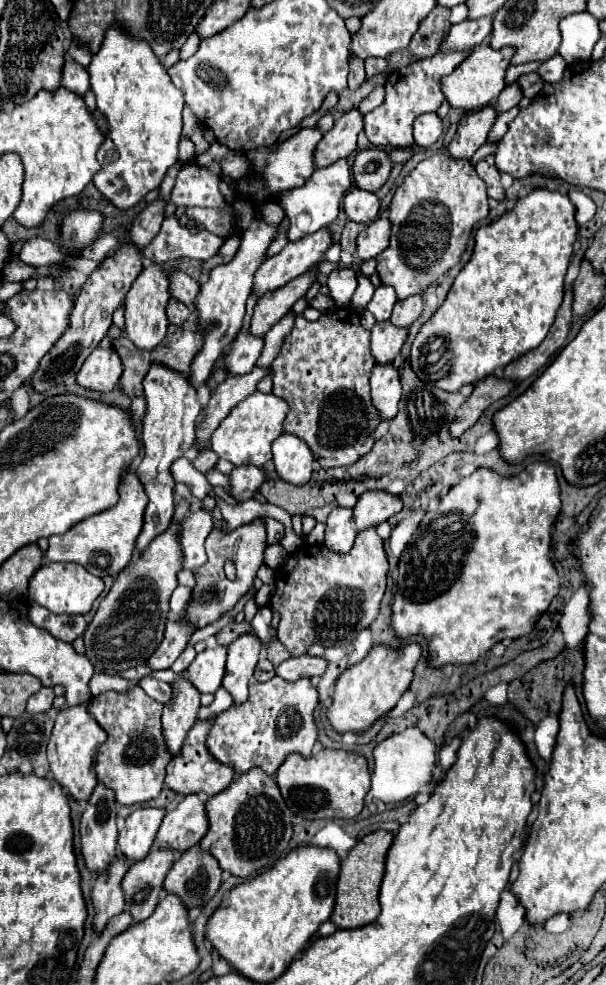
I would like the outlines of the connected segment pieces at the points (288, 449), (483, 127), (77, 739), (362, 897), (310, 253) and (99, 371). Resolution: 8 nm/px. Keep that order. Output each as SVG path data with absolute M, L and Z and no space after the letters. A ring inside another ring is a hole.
M282 433L272 443L272 455L278 475L294 485L304 485L310 481L314 469L314 455L308 445L290 433Z
M486 105L480 111L474 113L464 113L458 121L458 137L452 137L450 145L448 145L448 153L456 159L470 159L476 149L486 143L488 133L496 121L498 113L494 105Z
M92 699L66 707L58 713L54 731L48 743L48 761L50 761L50 771L54 773L54 779L80 803L88 801L92 795L92 789L96 787L96 751L98 747L106 741L106 731L98 725L98 721L92 717L88 711Z
M374 831L366 837L362 837L356 847L350 851L350 855L340 865L340 879L336 885L336 907L332 913L332 921L338 929L358 929L372 921L376 921L380 913L378 893L384 879L384 867L386 867L386 855L388 849L394 843L394 835L388 831Z
M328 225L322 227L322 229L318 229L318 231L312 233L312 235L306 235L306 237L302 237L302 239L298 239L298 241L288 241L288 245L286 245L278 255L266 259L266 261L260 265L260 269L256 271L256 277L254 277L254 291L256 291L258 295L264 295L266 291L274 291L274 289L286 285L288 281L304 275L308 269L312 269L316 263L322 261L324 253L326 253L330 247L332 247L332 233L330 233L330 227L328 227Z
M98 347L84 361L76 381L86 389L106 393L118 385L122 371L124 371L124 365L120 355L114 349Z

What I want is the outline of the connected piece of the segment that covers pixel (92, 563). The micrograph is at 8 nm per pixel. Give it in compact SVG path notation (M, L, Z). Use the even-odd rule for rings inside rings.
M130 471L122 485L120 485L120 501L114 509L108 509L100 515L94 515L92 519L84 519L84 523L76 523L68 533L64 535L52 535L50 537L50 549L44 553L46 563L80 563L86 571L90 571L96 577L106 575L118 575L130 561L136 537L142 531L142 519L144 519L144 507L146 507L146 495L144 487L140 487L140 481Z

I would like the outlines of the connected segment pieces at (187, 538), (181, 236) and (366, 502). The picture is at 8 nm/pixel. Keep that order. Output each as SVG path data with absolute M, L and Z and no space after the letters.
M200 509L182 523L182 549L184 549L184 567L186 569L198 569L206 563L206 537L214 529L212 513L206 509Z
M170 215L164 219L160 233L152 239L148 247L142 249L142 253L154 263L164 263L180 257L208 261L212 255L216 255L222 243L224 237L212 235L206 229L192 233L188 227L180 225L176 215Z
M372 489L360 495L356 507L354 507L354 523L356 529L368 529L372 525L378 525L398 511L402 511L404 503L398 495L390 495L384 489Z

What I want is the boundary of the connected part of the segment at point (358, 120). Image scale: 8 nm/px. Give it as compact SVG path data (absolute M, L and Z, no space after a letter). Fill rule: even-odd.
M356 109L344 113L318 143L314 151L314 169L328 167L330 163L352 155L356 151L356 137L364 127L362 121L364 117Z

